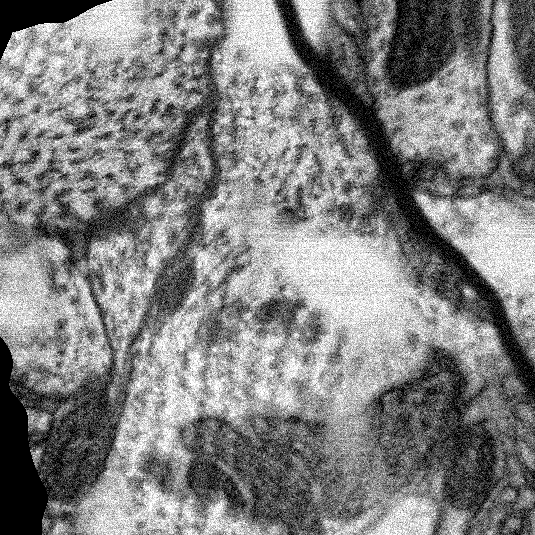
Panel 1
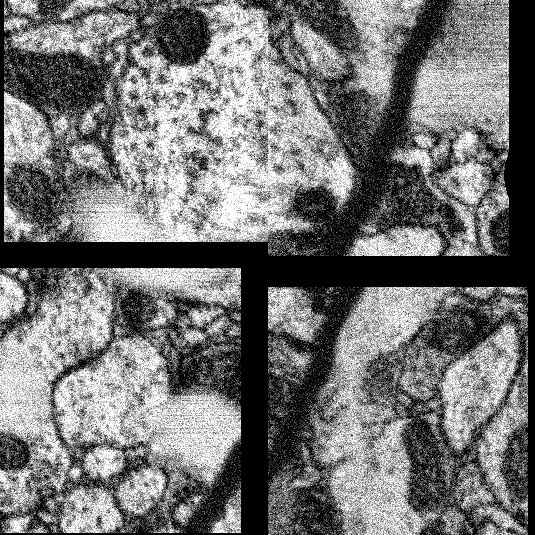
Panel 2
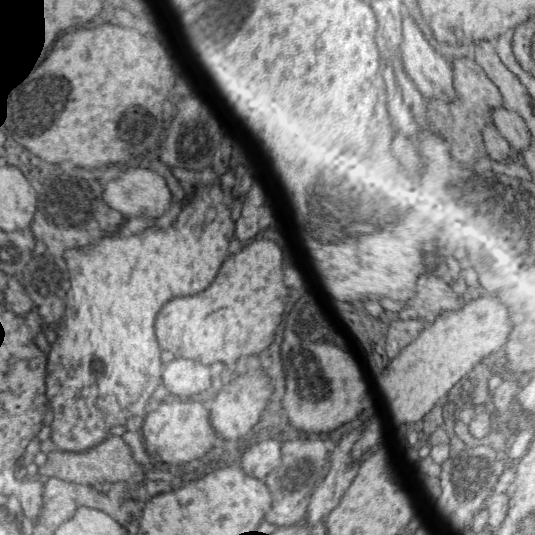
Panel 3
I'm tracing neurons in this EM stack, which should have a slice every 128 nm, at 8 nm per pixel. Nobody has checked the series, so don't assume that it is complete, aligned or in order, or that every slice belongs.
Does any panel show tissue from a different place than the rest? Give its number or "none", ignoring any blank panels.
1

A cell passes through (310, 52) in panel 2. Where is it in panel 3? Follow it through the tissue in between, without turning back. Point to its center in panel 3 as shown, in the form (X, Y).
(433, 74)

